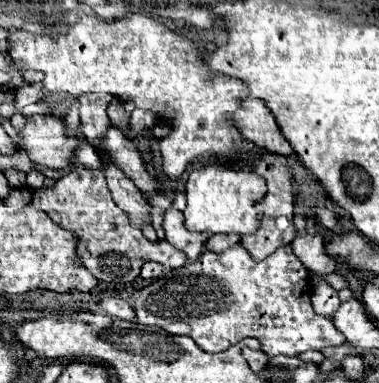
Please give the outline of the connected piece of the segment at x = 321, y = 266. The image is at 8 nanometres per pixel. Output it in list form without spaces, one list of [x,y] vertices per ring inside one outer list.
[[[298,235],[290,245],[294,255],[306,265],[310,273],[326,275],[336,269],[336,261],[326,253],[324,239],[320,235]]]

